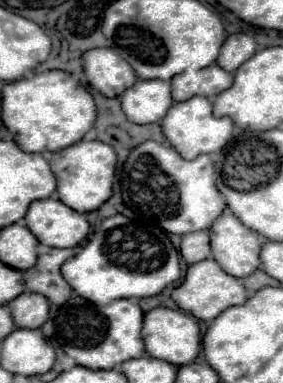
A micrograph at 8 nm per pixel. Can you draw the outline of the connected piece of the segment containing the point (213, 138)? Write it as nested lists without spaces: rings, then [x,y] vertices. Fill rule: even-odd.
[[[191,97],[181,103],[173,103],[171,111],[167,111],[163,119],[163,135],[165,139],[183,155],[183,159],[195,159],[195,155],[215,153],[231,139],[233,123],[227,117],[213,117],[213,105],[207,97]]]

